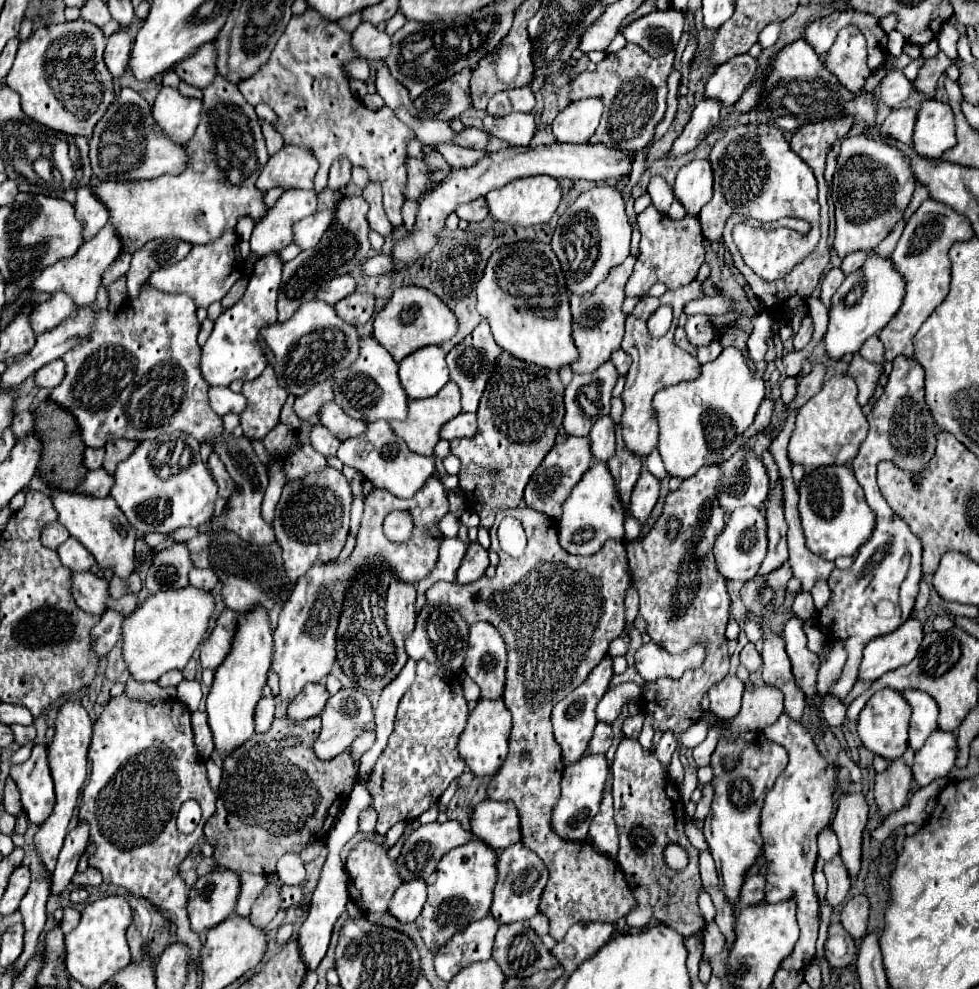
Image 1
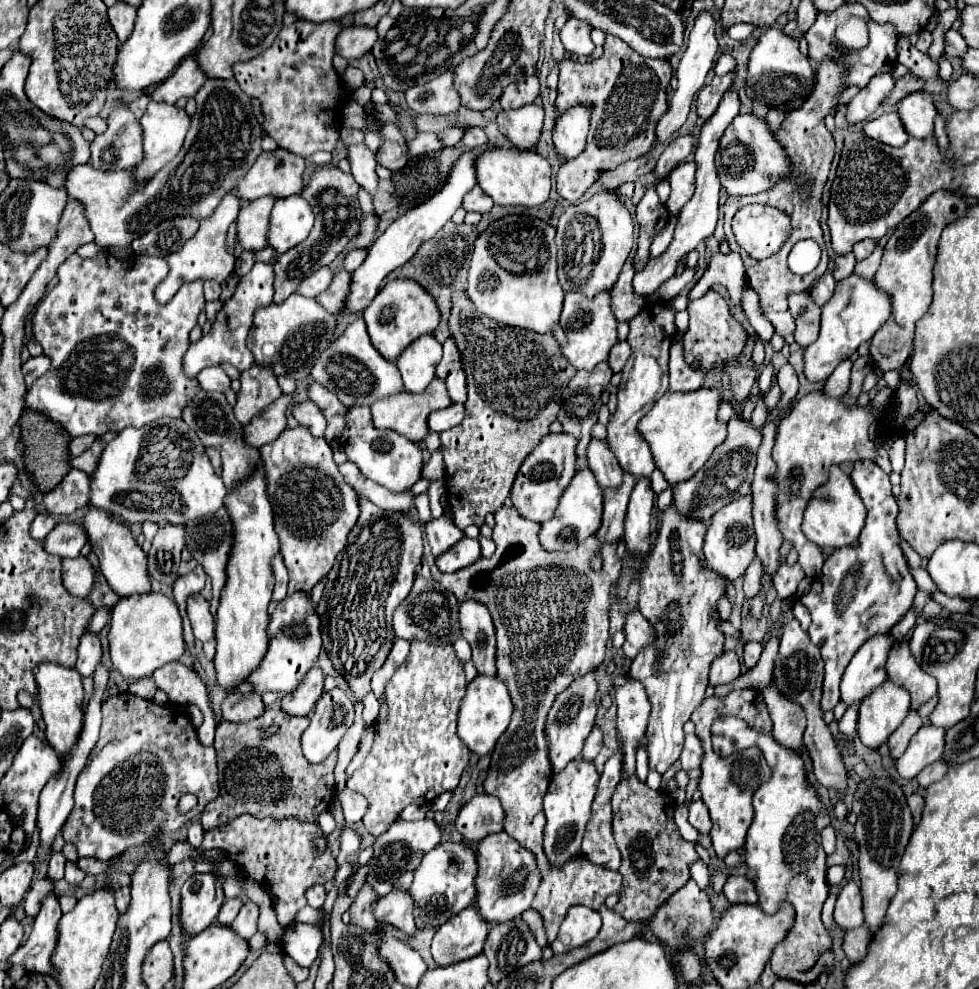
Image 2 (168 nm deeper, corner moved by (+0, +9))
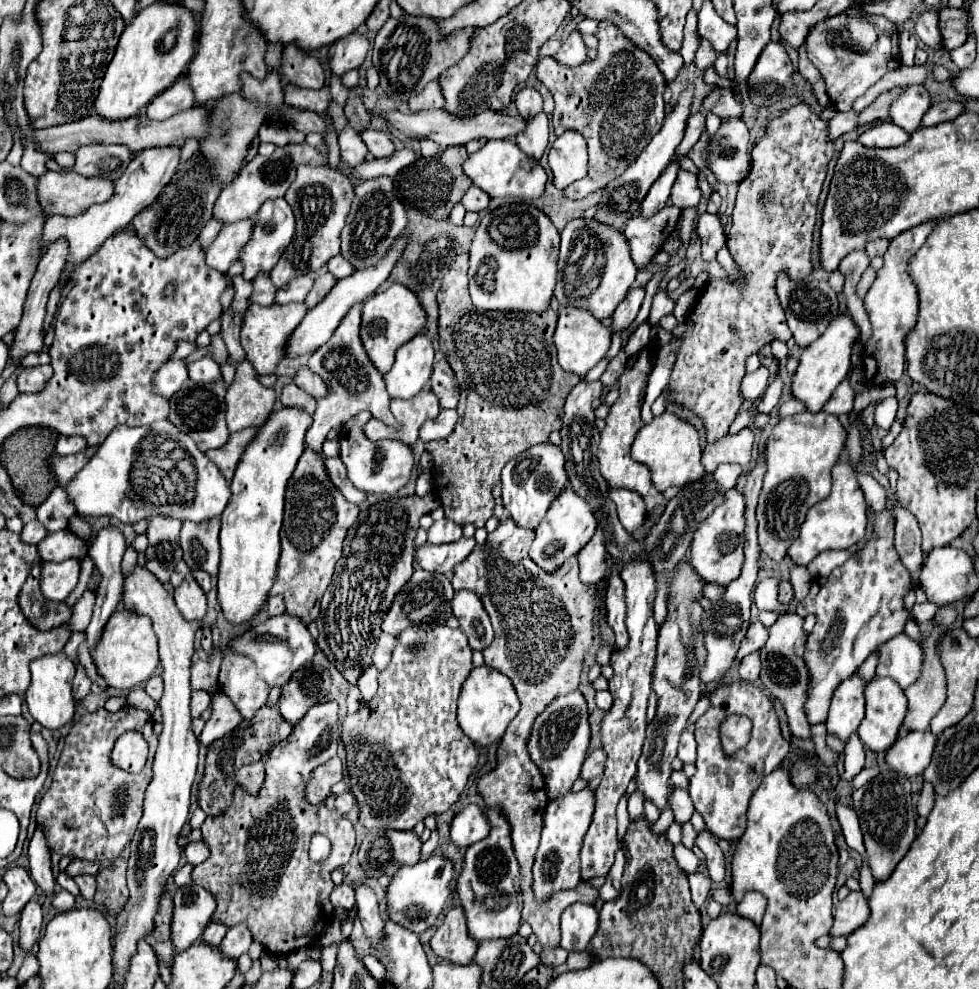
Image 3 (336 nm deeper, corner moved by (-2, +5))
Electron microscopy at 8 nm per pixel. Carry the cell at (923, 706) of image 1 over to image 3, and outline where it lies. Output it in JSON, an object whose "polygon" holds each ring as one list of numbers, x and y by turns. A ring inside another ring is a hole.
{"polygon":[[897,634,895,638,891,638,891,642,879,646,877,652,879,652,877,664,879,678,889,676,903,690,919,680,923,668,923,650,907,634]]}

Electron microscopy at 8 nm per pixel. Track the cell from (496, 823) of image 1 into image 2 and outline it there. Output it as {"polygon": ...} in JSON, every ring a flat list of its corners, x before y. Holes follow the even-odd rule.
{"polygon":[[475,794,457,814,455,828,471,844,493,832,503,830,503,808,501,802,489,794]]}

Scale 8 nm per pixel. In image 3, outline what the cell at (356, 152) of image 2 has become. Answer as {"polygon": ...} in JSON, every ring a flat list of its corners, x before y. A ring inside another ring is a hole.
{"polygon":[[345,126,345,130,339,134,339,148,341,148,343,162,351,168,363,164,367,158,367,152,369,152,365,142,361,140,361,136,349,126]]}

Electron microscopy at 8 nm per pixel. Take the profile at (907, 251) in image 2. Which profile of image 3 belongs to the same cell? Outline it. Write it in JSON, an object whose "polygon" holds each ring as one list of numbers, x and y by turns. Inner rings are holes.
{"polygon":[[927,220,897,238,891,240,887,252,885,252,885,264,881,270,877,270,877,278,873,286,869,288,865,296,865,310,869,314,869,322,873,326,871,340,865,348,865,378,871,384,887,384,897,382,905,368,905,336,911,332,911,326,917,324,919,314,919,294,917,284,911,280,911,274,907,272,907,264,911,256,927,242,927,236,935,230,939,220]]}

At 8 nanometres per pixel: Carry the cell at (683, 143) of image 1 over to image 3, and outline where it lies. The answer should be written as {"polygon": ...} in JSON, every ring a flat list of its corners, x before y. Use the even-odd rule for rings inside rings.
{"polygon":[[671,162,661,172,661,176,653,182,651,190,647,192,647,196,645,196,643,204,641,204,641,214,643,216,651,216,651,214,659,212,665,206,665,202,667,202,667,198,671,194,671,186,673,186,673,182,677,178,677,172,679,172,679,164,677,162]]}

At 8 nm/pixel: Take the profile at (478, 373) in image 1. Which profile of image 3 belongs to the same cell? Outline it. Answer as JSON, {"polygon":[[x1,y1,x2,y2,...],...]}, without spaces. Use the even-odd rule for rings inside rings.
{"polygon":[[441,358,433,368,431,390,437,394,441,408,457,408,461,386,459,386,455,372,451,370,451,366,445,358]]}

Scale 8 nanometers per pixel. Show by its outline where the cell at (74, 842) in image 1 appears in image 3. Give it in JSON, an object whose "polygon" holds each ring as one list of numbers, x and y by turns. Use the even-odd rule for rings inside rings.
{"polygon":[[31,900,25,904,19,924,21,924,19,944,23,950,29,952,31,946,37,942,37,938,41,934,41,924,43,924,43,910,41,910,41,904,37,900]]}

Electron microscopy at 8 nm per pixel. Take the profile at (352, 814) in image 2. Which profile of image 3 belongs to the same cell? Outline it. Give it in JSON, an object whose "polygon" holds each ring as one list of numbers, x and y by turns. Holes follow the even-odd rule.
{"polygon":[[351,792,339,794,339,796,335,798,335,808,337,808,339,812,343,812,343,814,347,814,353,806,357,806,357,800,355,800,355,796,353,796]]}

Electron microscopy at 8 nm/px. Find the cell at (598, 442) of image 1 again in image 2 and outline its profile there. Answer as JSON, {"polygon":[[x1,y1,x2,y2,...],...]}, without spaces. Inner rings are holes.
{"polygon":[[593,438,593,442,587,448,587,462,589,462,589,468,597,476,597,482,603,490,607,490,607,488,615,490,621,486,623,470,605,440]]}

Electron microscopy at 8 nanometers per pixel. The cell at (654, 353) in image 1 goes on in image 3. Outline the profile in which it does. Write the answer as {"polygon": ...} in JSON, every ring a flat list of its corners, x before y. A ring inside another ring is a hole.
{"polygon":[[651,340,637,354,629,356,627,370,619,378,619,398,611,406,609,416,605,418,607,424,601,430,601,442,599,442,599,452,597,452,599,470,601,470,603,478,607,480,607,484,613,486,613,488,635,490,641,496,645,496,651,490,651,486,653,486,651,470,645,464,639,464,639,462,635,462,631,458,631,444,633,444,633,440,635,440,635,436,637,436,637,432,641,428,641,416,639,416,641,414,641,402,643,402,643,394,645,394,645,388,647,388,649,374,653,370,653,360,655,360,657,348,659,346,655,346,655,342]]}

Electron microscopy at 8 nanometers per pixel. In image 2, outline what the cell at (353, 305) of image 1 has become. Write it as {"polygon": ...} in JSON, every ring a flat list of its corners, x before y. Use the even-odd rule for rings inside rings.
{"polygon":[[337,272,333,276,333,282,327,286,325,292,321,292,315,300,325,306,325,310,329,310,331,314,337,314,341,308,343,308,343,302,345,302,345,296,349,292,349,272]]}

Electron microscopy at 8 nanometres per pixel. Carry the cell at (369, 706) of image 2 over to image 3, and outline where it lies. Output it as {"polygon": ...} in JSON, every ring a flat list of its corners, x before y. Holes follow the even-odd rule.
{"polygon":[[371,666,371,670,365,670,363,676,361,676,359,682,357,682,357,686,359,686,361,696,363,696,365,702,371,700,371,698,377,694,377,674,379,674,379,672,375,670,375,666]]}

